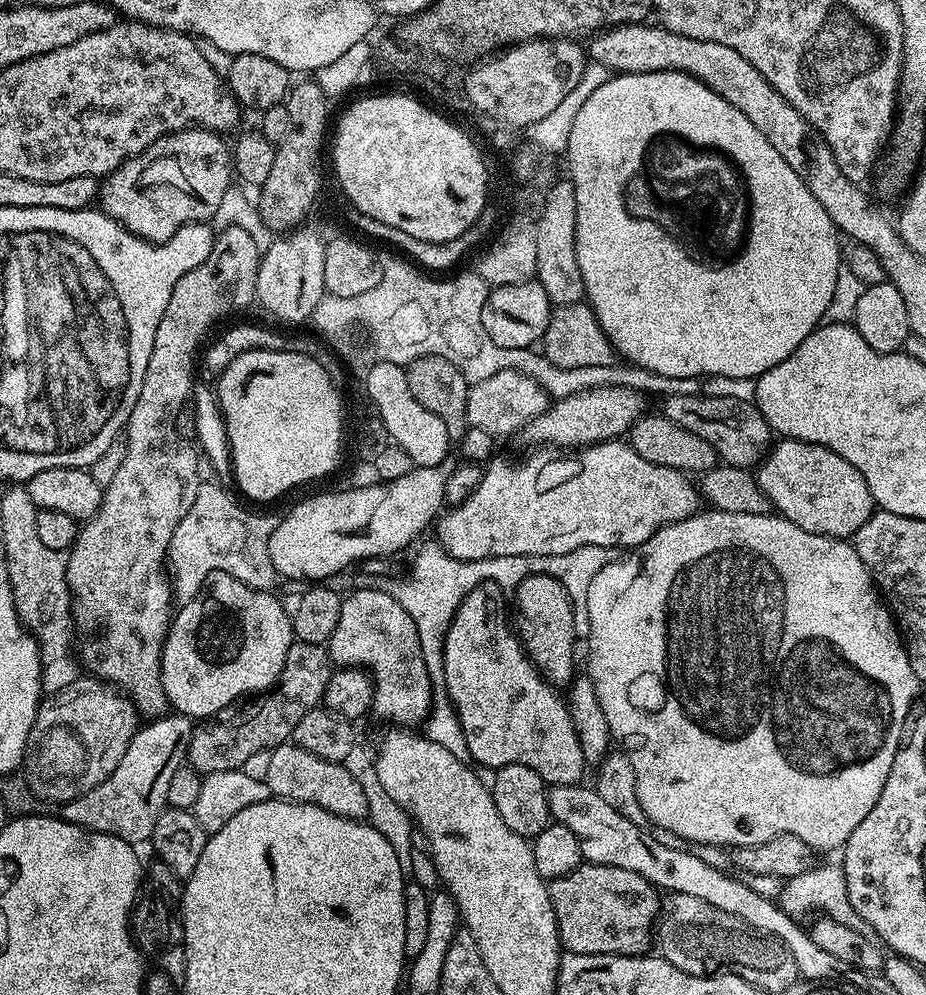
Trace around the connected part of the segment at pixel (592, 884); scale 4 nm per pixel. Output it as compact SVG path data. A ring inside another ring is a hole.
M584 862L570 874L551 881L548 893L564 952L642 956L649 951L662 896L649 880L642 878L642 874L618 866Z

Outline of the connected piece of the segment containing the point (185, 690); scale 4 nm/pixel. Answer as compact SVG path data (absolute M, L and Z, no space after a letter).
M215 572L209 576L207 585L199 596L193 598L191 602L183 605L173 615L172 626L168 630L168 637L164 640L164 649L162 650L162 658L160 659L160 677L162 678L162 686L164 692L168 695L169 705L179 715L189 718L207 718L213 716L218 710L229 708L231 704L237 703L241 698L247 697L249 694L259 694L275 685L276 681L280 679L280 671L284 669L284 663L288 661L288 651L293 642L292 634L292 617L289 609L284 609L284 604L271 591L264 591L262 589L254 589L246 584L246 582L239 581L238 578L232 577L225 572Z

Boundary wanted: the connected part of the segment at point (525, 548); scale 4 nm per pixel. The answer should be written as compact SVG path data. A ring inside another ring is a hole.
M623 439L590 444L577 455L580 456L577 460L559 460L557 449L552 446L540 446L533 452L536 453L524 465L499 455L489 459L478 490L439 517L434 528L435 539L450 555L459 560L484 560L487 556L557 556L587 544L635 550L659 528L701 511L700 489L693 481L692 484L688 481L691 479L685 473L646 462L646 458Z

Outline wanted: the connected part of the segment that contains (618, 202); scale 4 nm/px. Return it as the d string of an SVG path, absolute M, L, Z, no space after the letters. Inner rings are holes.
M616 74L609 79L608 83L603 84L600 90L586 102L582 110L578 110L576 124L570 126L570 138L568 139L568 172L572 184L576 188L576 257L578 258L578 270L582 272L582 282L584 283L584 295L586 303L592 309L594 315L606 338L612 343L612 347L627 363L636 364L638 367L648 371L657 372L660 375L668 375L670 378L705 378L712 375L725 375L732 379L750 379L760 376L766 370L778 366L798 346L809 336L814 329L820 327L824 320L826 310L830 306L830 298L834 298L834 282L838 282L838 270L842 267L842 252L840 256L840 240L838 229L835 222L818 206L818 202L813 196L802 187L798 174L790 170L782 162L782 158L776 155L773 148L769 148L765 140L760 139L760 131L752 125L750 118L746 118L738 109L730 108L725 100L722 100L716 92L709 92L703 84L697 84L692 76L681 76L679 74ZM648 96L656 100L656 148L648 148ZM648 176L656 180L656 196L648 196Z

